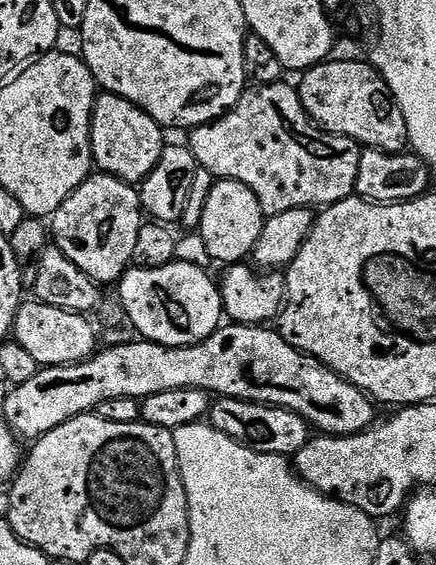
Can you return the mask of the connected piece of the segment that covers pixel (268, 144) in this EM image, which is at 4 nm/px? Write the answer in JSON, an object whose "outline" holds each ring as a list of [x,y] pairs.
{"outline":[[[286,81],[268,86],[252,85],[243,91],[241,100],[216,122],[194,127],[190,131],[189,145],[200,167],[208,170],[219,180],[230,180],[245,184],[259,198],[267,218],[293,208],[326,208],[355,194],[357,172],[361,164],[364,147],[340,134],[331,134],[315,125],[299,99],[299,91]]]}

